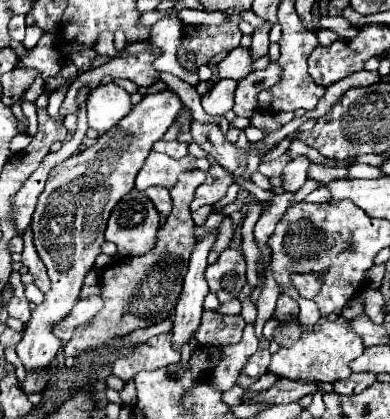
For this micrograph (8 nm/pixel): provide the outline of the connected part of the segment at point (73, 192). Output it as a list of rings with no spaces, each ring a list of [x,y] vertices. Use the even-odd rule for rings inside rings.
[[[163,89],[155,95],[145,95],[143,101],[137,103],[123,121],[109,129],[109,133],[101,135],[95,145],[75,153],[51,169],[31,221],[35,247],[49,271],[51,289],[45,293],[45,301],[33,309],[23,331],[23,339],[17,345],[17,355],[27,371],[51,367],[63,345],[53,329],[79,301],[83,279],[93,269],[95,259],[101,253],[101,243],[105,241],[103,233],[111,209],[123,195],[133,191],[135,177],[151,153],[153,143],[165,135],[181,109],[183,101],[175,91]]]

